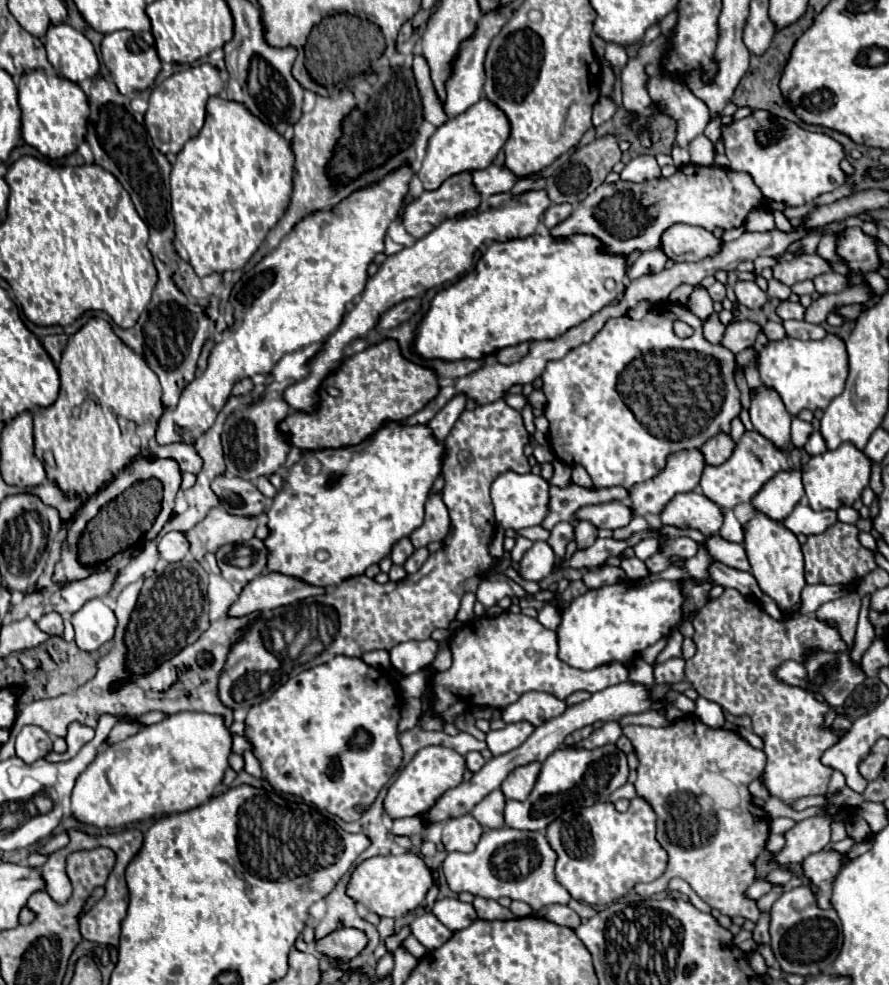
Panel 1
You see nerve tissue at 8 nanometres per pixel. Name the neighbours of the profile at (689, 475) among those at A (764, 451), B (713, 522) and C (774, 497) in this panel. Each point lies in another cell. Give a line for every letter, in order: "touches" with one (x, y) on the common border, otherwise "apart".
A: touches (700, 476)
B: touches (675, 495)
C: apart

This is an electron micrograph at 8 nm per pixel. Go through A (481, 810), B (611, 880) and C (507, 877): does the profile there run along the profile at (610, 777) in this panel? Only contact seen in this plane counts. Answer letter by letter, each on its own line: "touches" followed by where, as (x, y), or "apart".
A: touches (503, 812)
B: touches (573, 807)
C: touches (524, 830)

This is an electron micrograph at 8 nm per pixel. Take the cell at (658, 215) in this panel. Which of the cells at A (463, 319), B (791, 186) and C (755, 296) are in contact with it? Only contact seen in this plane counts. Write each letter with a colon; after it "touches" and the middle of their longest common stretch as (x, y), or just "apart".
A: touches (589, 235)
B: touches (758, 186)
C: apart

